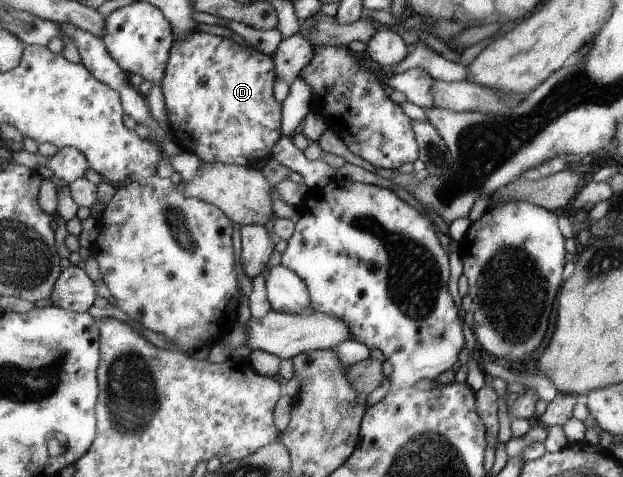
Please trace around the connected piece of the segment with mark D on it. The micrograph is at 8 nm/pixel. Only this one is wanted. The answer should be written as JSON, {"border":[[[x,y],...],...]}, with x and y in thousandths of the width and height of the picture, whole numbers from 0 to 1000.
{"border":[[[316,63],[279,84],[265,166],[257,184],[263,197],[268,249],[276,285],[294,317],[311,319],[329,340],[404,350],[435,333],[438,310],[451,291],[453,218],[440,210],[440,130],[427,113],[385,96],[369,80],[353,80]]]}

